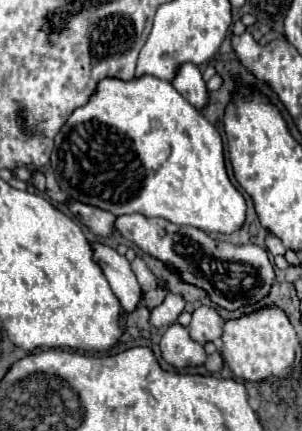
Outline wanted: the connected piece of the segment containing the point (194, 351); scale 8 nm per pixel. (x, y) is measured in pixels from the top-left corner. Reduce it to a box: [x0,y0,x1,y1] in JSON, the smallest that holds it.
[159,322,207,368]

